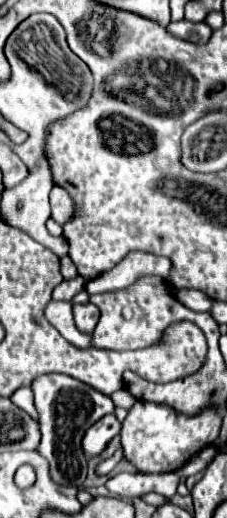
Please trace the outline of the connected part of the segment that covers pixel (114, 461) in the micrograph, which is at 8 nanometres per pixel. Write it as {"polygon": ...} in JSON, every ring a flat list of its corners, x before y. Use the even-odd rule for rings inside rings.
{"polygon":[[119,449,114,453,114,455,110,459,107,459,100,463,98,467,96,467,96,473,98,475,108,475,112,471,112,469,114,469,114,467,118,464,118,462,123,458,122,453,122,450],[117,452,119,452,119,458,115,456]]}

